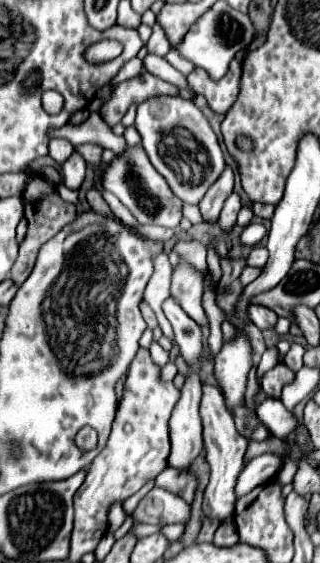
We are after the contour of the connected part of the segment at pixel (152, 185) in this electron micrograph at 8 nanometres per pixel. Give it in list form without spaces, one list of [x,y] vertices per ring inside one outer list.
[[[129,147],[127,155],[117,157],[103,173],[103,187],[111,191],[137,219],[139,225],[159,225],[175,229],[181,221],[181,199],[167,187],[165,179],[151,167],[143,147]]]

